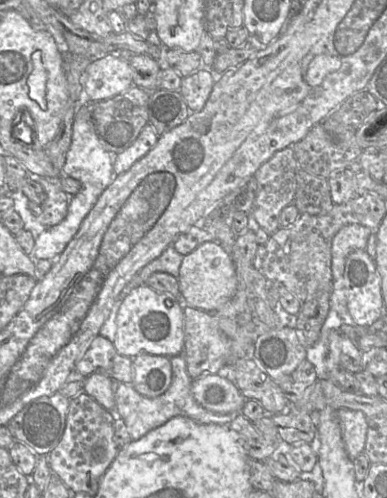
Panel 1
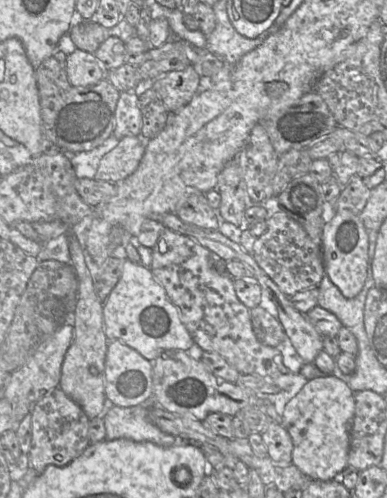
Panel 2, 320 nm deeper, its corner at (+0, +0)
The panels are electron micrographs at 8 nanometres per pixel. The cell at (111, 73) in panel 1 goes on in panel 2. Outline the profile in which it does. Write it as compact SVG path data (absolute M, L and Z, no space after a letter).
M77 48L66 56L67 78L75 87L94 85L105 78L106 72L92 53Z

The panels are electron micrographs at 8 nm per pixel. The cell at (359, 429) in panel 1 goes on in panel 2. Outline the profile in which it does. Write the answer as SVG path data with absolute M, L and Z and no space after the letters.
M333 375L316 377L287 400L282 414L282 425L293 442L292 464L312 479L339 479L348 466L350 429L355 412L354 392Z

